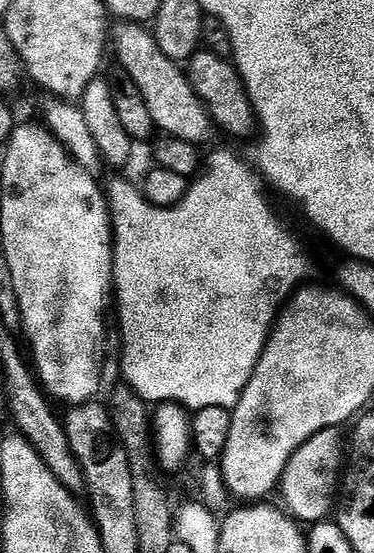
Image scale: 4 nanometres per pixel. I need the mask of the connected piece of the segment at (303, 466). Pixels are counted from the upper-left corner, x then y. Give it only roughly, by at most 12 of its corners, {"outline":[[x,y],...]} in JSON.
{"outline":[[345,435],[309,437],[285,465],[282,506],[314,525],[336,506]]}

